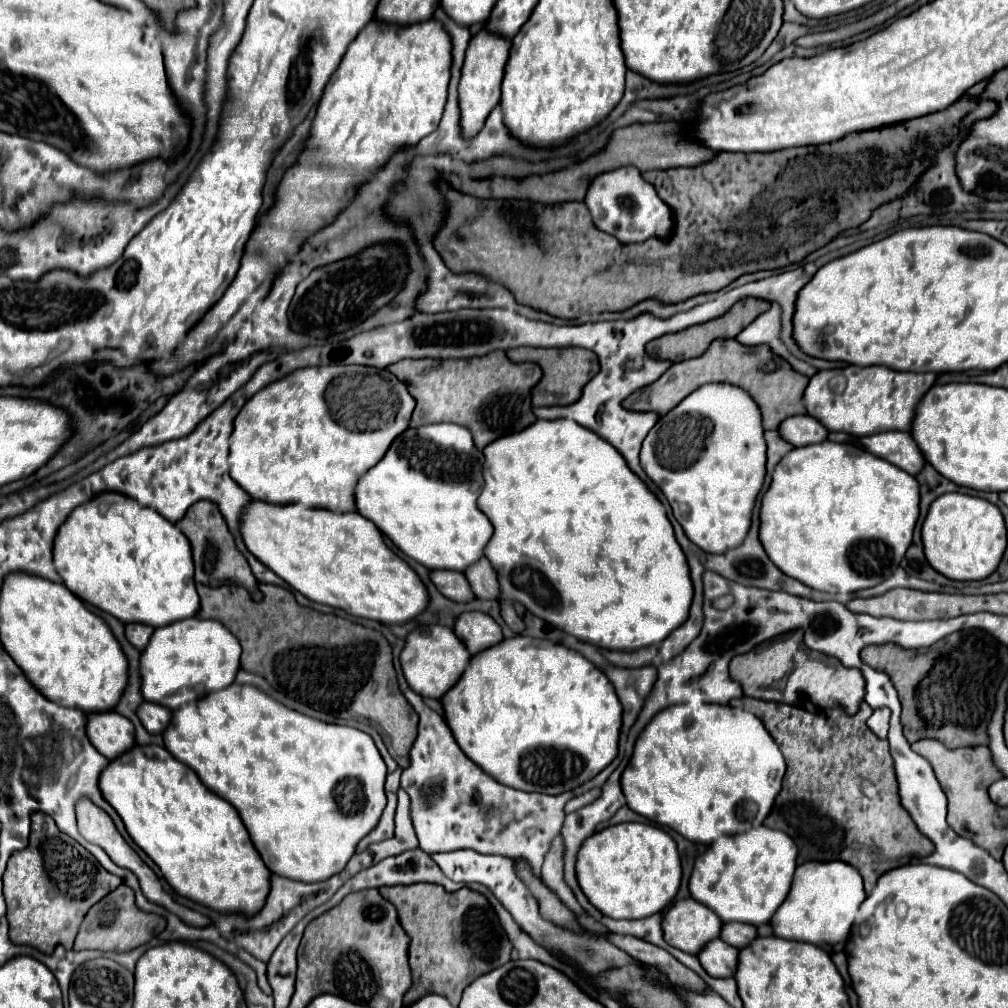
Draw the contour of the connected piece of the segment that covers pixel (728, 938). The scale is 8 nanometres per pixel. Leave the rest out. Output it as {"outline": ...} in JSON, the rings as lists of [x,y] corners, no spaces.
{"outline":[[[728,922],[728,924],[722,926],[720,938],[726,944],[730,944],[730,946],[740,950],[740,948],[744,948],[746,944],[750,944],[750,942],[754,942],[758,938],[758,930],[752,924],[734,924],[734,922]]]}

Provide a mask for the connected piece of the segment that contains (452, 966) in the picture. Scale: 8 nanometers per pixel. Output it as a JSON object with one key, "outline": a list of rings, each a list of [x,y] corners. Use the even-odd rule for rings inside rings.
{"outline":[[[412,884],[412,886],[382,886],[380,894],[390,900],[396,910],[402,928],[410,936],[410,968],[412,968],[412,988],[404,996],[404,1004],[410,1006],[426,994],[440,994],[458,1006],[462,990],[478,976],[488,974],[510,962],[512,942],[508,940],[500,920],[490,906],[488,898],[470,888],[460,892],[446,892],[436,884]],[[464,916],[466,946],[458,946],[454,918]]]}

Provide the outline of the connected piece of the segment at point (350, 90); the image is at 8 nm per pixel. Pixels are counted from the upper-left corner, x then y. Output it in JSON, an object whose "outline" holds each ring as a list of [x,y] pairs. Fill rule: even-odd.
{"outline":[[[374,20],[354,38],[354,42],[348,46],[348,52],[344,54],[338,70],[332,74],[330,82],[324,88],[322,100],[318,102],[316,116],[312,120],[310,136],[304,144],[302,154],[298,156],[296,164],[286,170],[282,182],[276,190],[276,202],[270,210],[266,210],[260,216],[260,222],[256,230],[252,232],[250,240],[246,242],[244,256],[240,262],[240,268],[236,272],[236,278],[226,288],[224,296],[200,318],[190,332],[186,334],[184,342],[166,358],[152,360],[148,364],[150,372],[154,374],[174,374],[178,370],[188,368],[190,364],[200,366],[210,356],[222,354],[222,346],[226,348],[228,340],[234,340],[238,334],[238,328],[242,322],[254,312],[258,302],[262,302],[276,276],[280,274],[282,266],[302,248],[302,244],[314,236],[314,232],[320,232],[328,224],[336,220],[336,216],[354,200],[358,188],[366,182],[370,182],[380,168],[388,164],[392,154],[416,146],[424,136],[432,134],[438,128],[438,122],[444,112],[446,96],[448,96],[448,82],[450,82],[450,36],[442,28],[440,22],[428,20],[426,24],[414,24],[412,28],[398,28],[398,26],[382,26]]]}

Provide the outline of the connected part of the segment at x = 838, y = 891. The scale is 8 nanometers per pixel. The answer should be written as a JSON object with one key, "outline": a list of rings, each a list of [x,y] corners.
{"outline":[[[806,862],[796,868],[788,898],[772,916],[774,934],[786,940],[800,940],[816,946],[826,946],[830,952],[840,952],[846,946],[856,912],[866,898],[862,876],[856,868],[844,862]]]}

